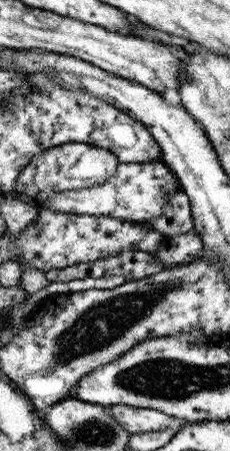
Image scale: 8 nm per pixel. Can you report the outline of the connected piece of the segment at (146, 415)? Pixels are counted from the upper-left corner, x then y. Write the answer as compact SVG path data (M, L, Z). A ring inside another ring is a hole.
M122 404L107 406L107 409L109 409L115 421L123 425L123 428L131 434L170 428L173 434L176 435L186 425L184 420L154 409L144 409Z

